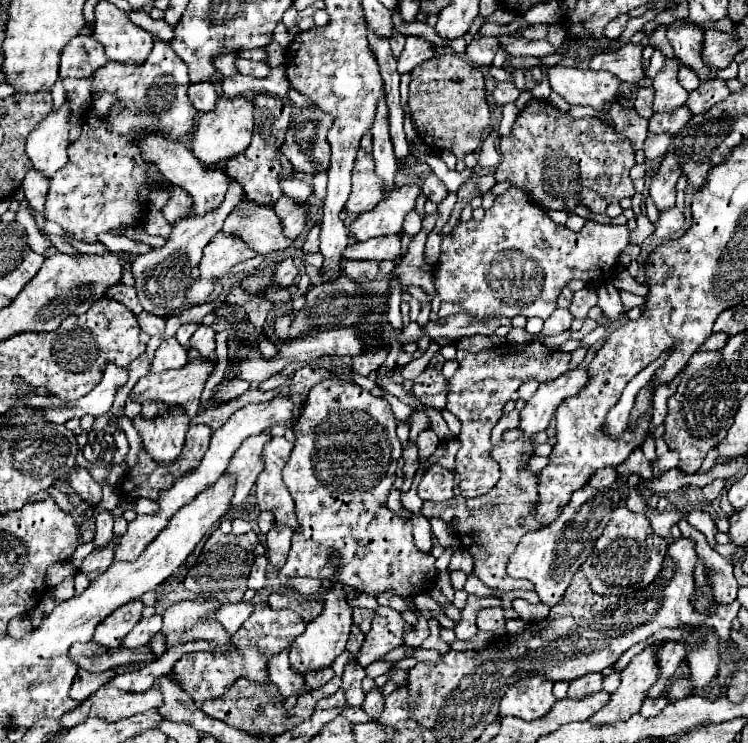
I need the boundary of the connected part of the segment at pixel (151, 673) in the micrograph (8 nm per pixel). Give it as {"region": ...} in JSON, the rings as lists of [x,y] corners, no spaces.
{"region":[[[198,640],[198,642],[186,642],[186,644],[176,644],[176,646],[170,646],[170,650],[166,654],[162,654],[158,658],[158,662],[150,662],[146,664],[144,668],[136,670],[136,672],[128,672],[128,674],[118,674],[114,676],[108,684],[112,686],[118,686],[120,690],[144,690],[144,688],[150,688],[156,678],[160,676],[168,676],[172,674],[170,670],[174,670],[174,664],[190,654],[190,652],[200,652],[200,650],[206,650],[206,648],[214,648],[216,652],[226,652],[228,648],[226,646],[214,646],[206,640]]]}

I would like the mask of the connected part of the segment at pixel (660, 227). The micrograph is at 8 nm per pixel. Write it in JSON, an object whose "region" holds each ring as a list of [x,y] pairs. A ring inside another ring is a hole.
{"region":[[[674,206],[670,210],[662,210],[658,222],[654,224],[654,236],[662,238],[662,240],[670,240],[672,236],[678,236],[686,230],[686,222],[684,222],[684,214]]]}

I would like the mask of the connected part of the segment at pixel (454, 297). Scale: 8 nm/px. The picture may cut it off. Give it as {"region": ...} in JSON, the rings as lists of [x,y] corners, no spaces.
{"region":[[[512,186],[504,194],[496,196],[494,206],[486,210],[484,218],[480,222],[460,222],[454,226],[454,230],[442,238],[442,254],[436,264],[434,272],[434,288],[440,298],[440,312],[438,316],[452,316],[458,312],[472,314],[476,318],[486,316],[538,316],[546,320],[556,308],[558,308],[558,296],[560,290],[570,280],[604,280],[612,276],[616,268],[616,260],[620,252],[630,242],[626,226],[614,226],[614,224],[598,224],[598,222],[586,222],[586,226],[580,232],[570,232],[566,226],[556,224],[550,220],[550,216],[538,208],[532,206],[526,198],[526,194]]]}

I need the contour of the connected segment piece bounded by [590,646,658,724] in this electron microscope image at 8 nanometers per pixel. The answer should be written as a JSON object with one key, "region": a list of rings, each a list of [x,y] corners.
{"region":[[[654,646],[646,648],[630,662],[626,670],[620,672],[620,676],[622,684],[612,694],[612,700],[608,702],[608,706],[596,712],[590,718],[590,722],[612,724],[618,720],[628,720],[632,714],[640,710],[648,690],[654,686],[658,678],[658,650],[654,650]]]}

